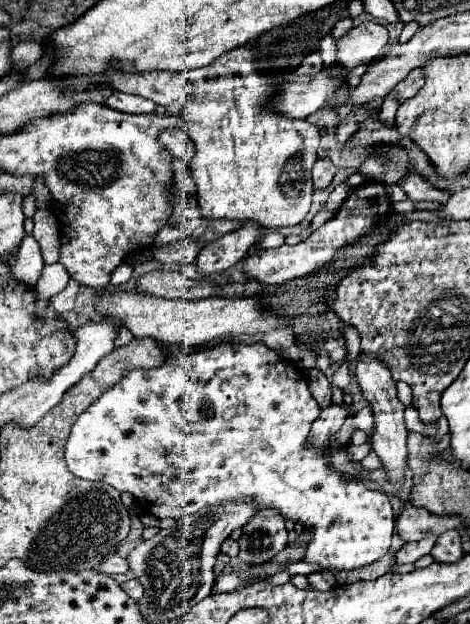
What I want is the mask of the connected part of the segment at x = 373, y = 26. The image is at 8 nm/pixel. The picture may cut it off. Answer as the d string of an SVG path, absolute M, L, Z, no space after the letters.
M362 22L354 26L340 42L338 42L338 60L348 70L356 68L358 64L368 64L378 58L388 46L388 30L376 22Z

